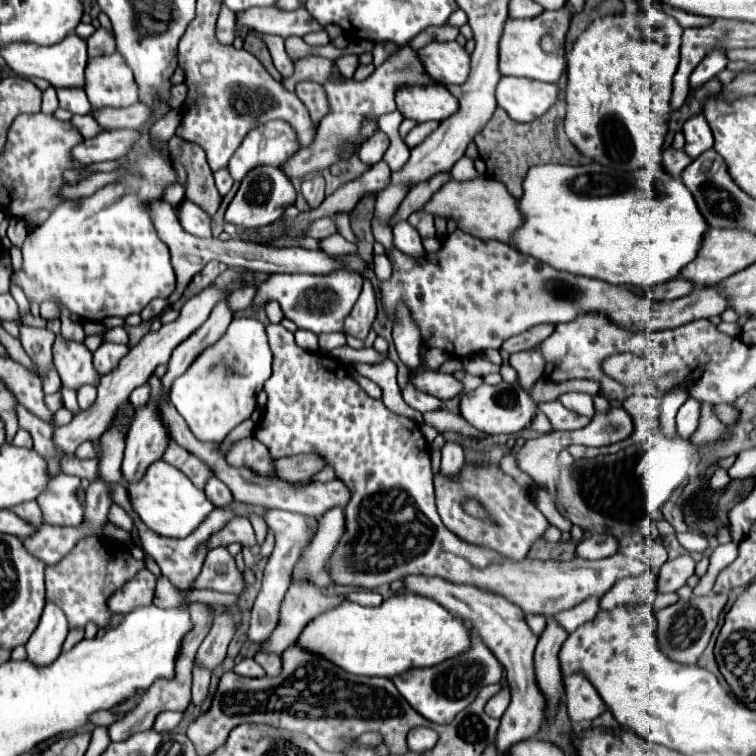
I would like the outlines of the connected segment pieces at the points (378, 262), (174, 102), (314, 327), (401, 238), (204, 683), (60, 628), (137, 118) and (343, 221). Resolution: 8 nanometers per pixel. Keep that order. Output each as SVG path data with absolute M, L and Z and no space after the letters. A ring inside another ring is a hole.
M375 255L375 275L379 281L389 279L391 275L391 263L387 259L387 255Z
M173 85L173 89L171 89L171 99L169 99L169 103L171 103L171 107L173 109L179 109L181 105L183 105L183 101L185 101L185 97L187 97L187 85Z
M339 271L335 275L271 275L257 287L255 303L267 303L277 299L285 317L299 329L313 331L315 335L341 331L343 319L353 309L361 293L361 275L357 271Z
M399 221L393 227L393 245L411 257L419 257L423 253L421 235L409 221Z
M193 669L193 703L201 705L209 695L209 677L211 673L205 669Z
M47 601L41 621L25 645L27 657L37 665L53 663L63 649L67 631L69 623L65 619L65 613L55 603Z
M137 103L133 107L121 107L121 109L111 107L97 109L91 115L103 129L137 129L145 123L145 119L149 119L149 109Z
M341 211L341 213L333 213L331 219L333 219L333 223L337 225L337 231L339 231L347 241L357 243L355 235L353 235L353 231L351 231L351 227L349 227L349 213L343 213L343 211Z

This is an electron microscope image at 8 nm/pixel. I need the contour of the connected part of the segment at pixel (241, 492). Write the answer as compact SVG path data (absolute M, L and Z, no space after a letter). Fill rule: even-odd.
M153 373L149 379L147 379L147 385L151 387L151 399L155 401L157 405L157 411L159 411L159 417L161 421L165 423L171 439L185 447L189 453L197 455L213 473L217 479L221 479L233 493L233 499L239 501L239 503L249 503L249 505L259 505L259 507L265 507L265 509L283 509L283 511L291 511L291 513L301 513L301 515L311 515L311 517L321 517L325 511L329 511L331 507L345 507L347 501L349 501L349 491L347 487L339 481L339 479L333 479L333 481L327 481L327 483L319 483L319 481L309 481L309 483L297 483L297 485L291 485L287 481L281 481L277 477L263 477L247 467L233 467L227 463L227 459L221 455L221 443L203 443L199 441L187 427L185 419L181 419L181 415L177 413L177 409L173 407L171 399L167 397L167 393L163 391L163 385L161 385L161 379Z

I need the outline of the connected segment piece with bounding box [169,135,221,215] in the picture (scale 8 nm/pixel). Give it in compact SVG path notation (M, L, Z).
M173 135L169 139L169 151L173 165L179 173L179 183L187 189L187 199L203 207L209 215L215 215L217 207L221 205L221 195L213 181L213 171L207 165L205 151L195 143Z

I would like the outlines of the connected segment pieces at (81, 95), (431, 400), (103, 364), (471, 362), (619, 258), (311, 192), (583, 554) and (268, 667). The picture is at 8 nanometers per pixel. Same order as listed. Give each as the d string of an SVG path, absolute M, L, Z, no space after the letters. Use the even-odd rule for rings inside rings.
M57 89L59 107L71 111L73 115L89 115L91 105L83 89Z
M407 381L407 385L403 387L401 395L403 395L403 399L407 401L407 405L411 405L413 409L417 409L417 411L421 411L421 413L433 411L433 409L439 409L439 407L441 407L441 401L439 401L437 397L419 391L417 387L411 385L411 381Z
M107 341L93 353L93 365L101 375L105 375L119 363L121 357L127 355L127 351L129 351L127 345L119 345L119 343L109 343Z
M475 355L475 357L469 357L469 359L463 359L463 365L465 365L465 371L471 373L471 375L479 375L479 377L485 377L489 373L499 373L501 367L483 359L481 355Z
M599 163L589 165L535 165L529 169L523 181L523 197L519 207L525 215L523 227L513 233L511 245L543 263L607 281L611 285L633 285L633 287L655 287L677 279L685 265L689 265L705 241L709 223L697 211L697 203L691 191L681 179L669 177L661 163L641 167L627 173L609 173Z
M317 171L313 179L303 181L303 195L311 207L319 207L319 203L323 201L325 197L323 189L325 189L325 177L321 175L321 171Z
M607 533L583 539L575 551L575 555L581 559L605 559L613 553L617 553L617 541Z
M255 653L255 661L265 669L267 675L277 675L281 671L281 657L277 653Z

